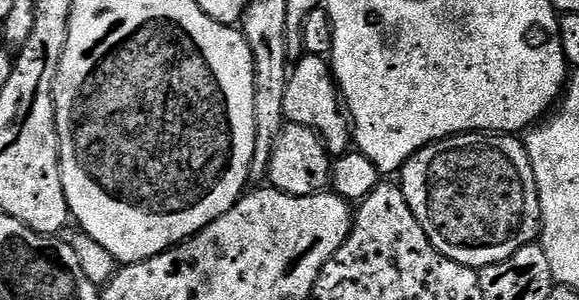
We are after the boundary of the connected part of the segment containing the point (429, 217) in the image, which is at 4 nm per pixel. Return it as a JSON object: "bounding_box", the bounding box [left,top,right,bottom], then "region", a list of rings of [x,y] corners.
{"bounding_box":[400,132,542,270],"region":[[[465,132],[438,140],[417,152],[402,167],[400,187],[404,198],[408,198],[408,206],[412,206],[412,214],[416,214],[416,222],[424,226],[430,245],[441,256],[452,258],[452,262],[481,270],[496,262],[504,262],[504,258],[512,258],[516,250],[539,239],[542,210],[536,174],[526,153],[526,145],[517,135]]]}

